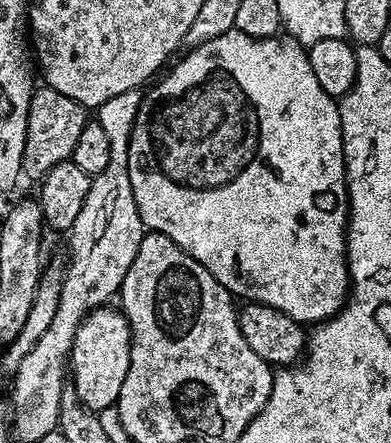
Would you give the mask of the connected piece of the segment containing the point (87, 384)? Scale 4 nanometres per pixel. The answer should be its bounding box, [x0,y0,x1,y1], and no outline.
[70,307,132,411]

